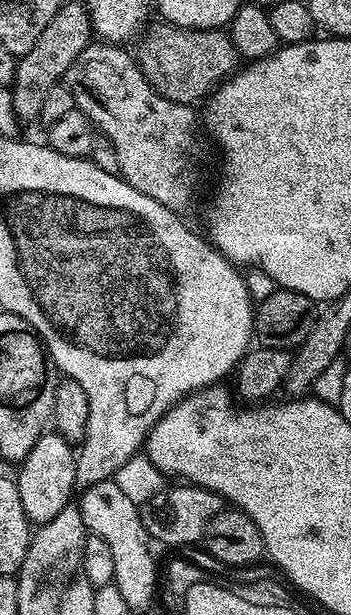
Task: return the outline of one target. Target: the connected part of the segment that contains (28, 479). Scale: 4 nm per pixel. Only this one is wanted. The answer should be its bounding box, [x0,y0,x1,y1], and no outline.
[17,433,77,525]

